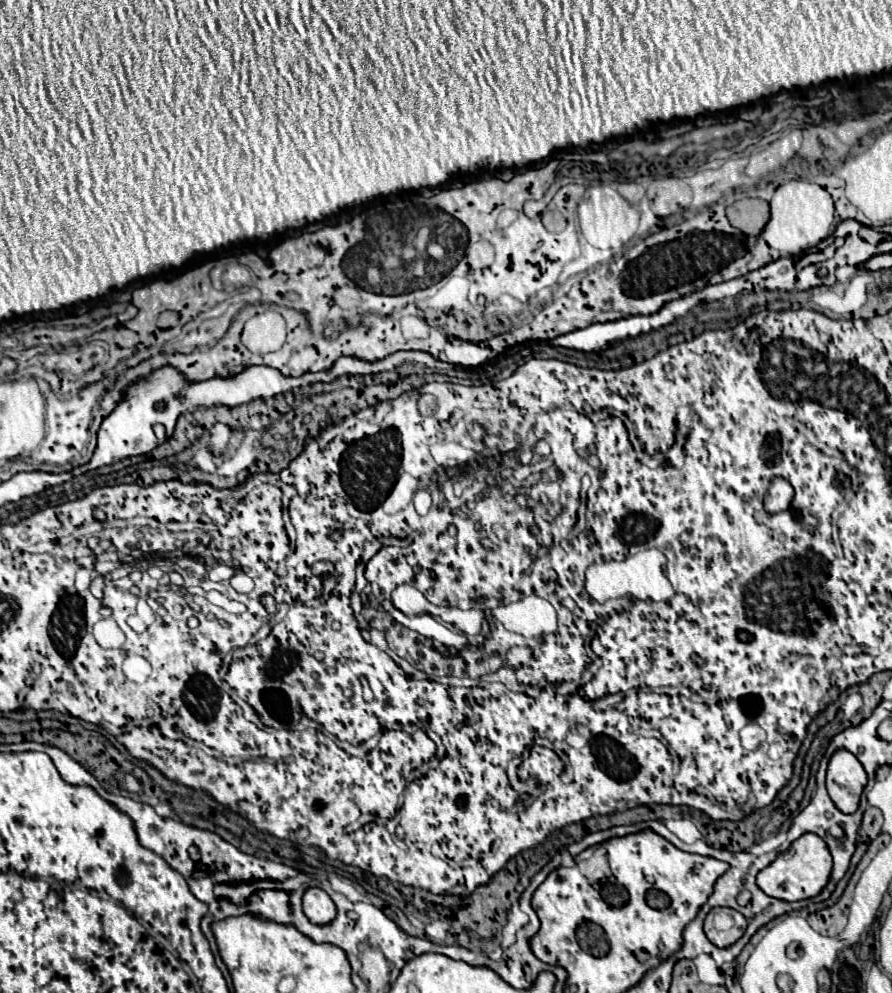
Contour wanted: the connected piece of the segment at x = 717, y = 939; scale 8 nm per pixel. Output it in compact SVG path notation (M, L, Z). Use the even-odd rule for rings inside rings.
M713 908L713 910L707 914L707 920L705 920L705 934L707 934L707 938L709 938L715 946L719 946L719 948L729 948L731 944L735 944L735 942L743 936L745 928L747 928L747 920L745 920L737 910L731 910L731 908ZM717 912L727 912L727 914L731 914L731 916L735 918L735 926L733 926L731 930L727 930L727 932L715 930L715 928L713 928L713 916L715 916Z

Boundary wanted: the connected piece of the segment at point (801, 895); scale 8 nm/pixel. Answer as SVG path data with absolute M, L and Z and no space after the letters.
M803 834L791 844L789 850L781 852L775 862L771 862L765 870L757 874L757 886L771 898L797 902L817 896L827 886L831 870L833 870L833 860L827 844L815 834Z

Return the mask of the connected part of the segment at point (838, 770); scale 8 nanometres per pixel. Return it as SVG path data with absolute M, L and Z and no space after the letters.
M837 750L827 770L827 792L833 804L843 812L851 814L859 808L861 792L867 784L867 774L861 762L847 750Z

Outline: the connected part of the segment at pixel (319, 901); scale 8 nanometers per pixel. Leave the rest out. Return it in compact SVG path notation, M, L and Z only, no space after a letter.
M309 888L303 894L303 914L311 920L311 924L331 924L337 916L337 908L333 900L319 888Z

